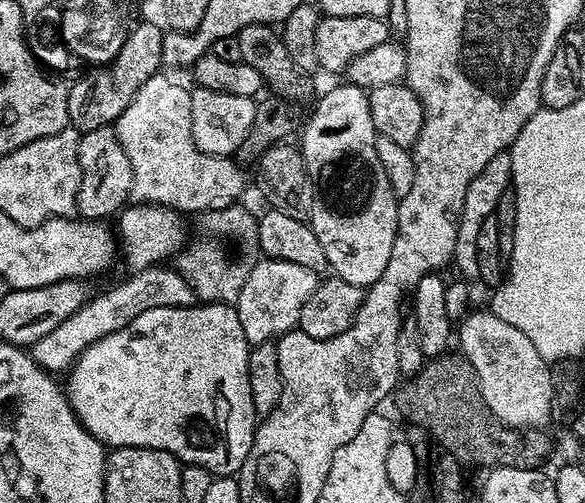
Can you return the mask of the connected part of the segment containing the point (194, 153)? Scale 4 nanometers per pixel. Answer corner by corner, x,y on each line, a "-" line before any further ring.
157,74
149,78
146,86
134,94
130,106
122,110
114,125
120,145
130,158
130,170
134,170
132,196
146,204
164,204
168,208
175,208
181,214
205,214
237,203
244,192
244,172
239,168
241,165
232,156
206,154
197,146
190,122
191,91
164,75
168,74

